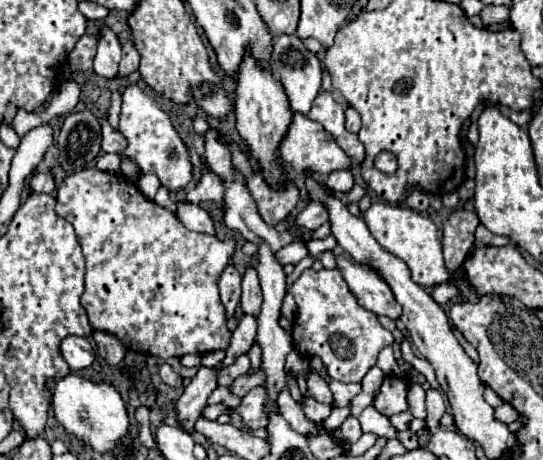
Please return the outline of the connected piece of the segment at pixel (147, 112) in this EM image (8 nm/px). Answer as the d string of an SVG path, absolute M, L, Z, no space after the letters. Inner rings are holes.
M127 84L125 90L121 92L121 100L123 104L121 104L119 132L125 136L127 146L119 156L135 162L141 174L155 174L161 180L161 186L165 186L171 192L177 192L189 186L193 178L189 150L179 138L177 130L173 128L169 114L163 112L159 104L151 96L147 96L137 84Z

